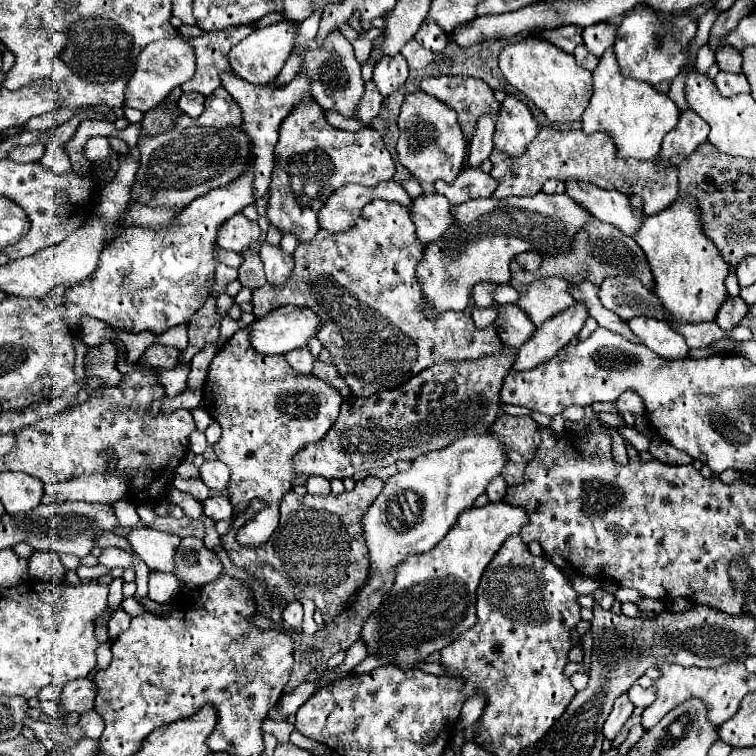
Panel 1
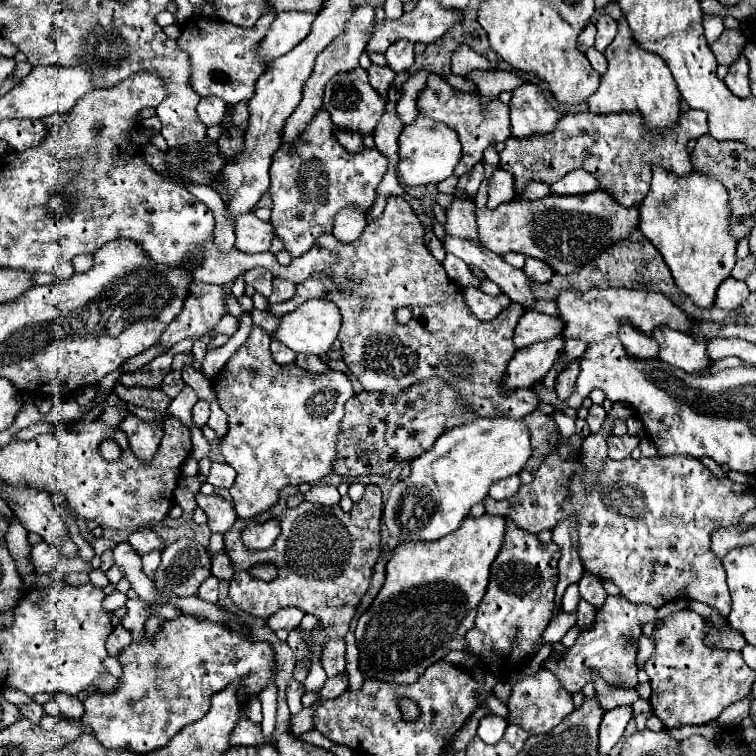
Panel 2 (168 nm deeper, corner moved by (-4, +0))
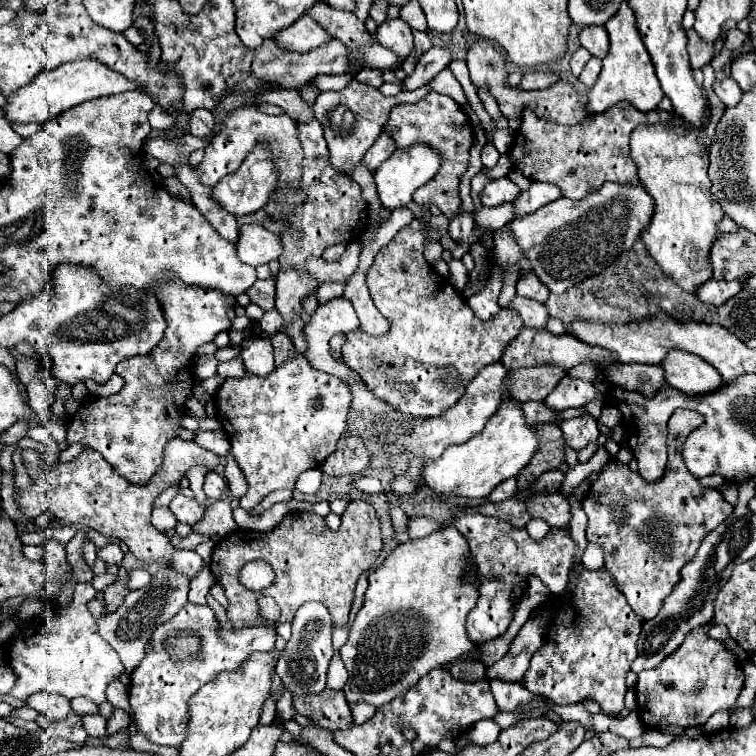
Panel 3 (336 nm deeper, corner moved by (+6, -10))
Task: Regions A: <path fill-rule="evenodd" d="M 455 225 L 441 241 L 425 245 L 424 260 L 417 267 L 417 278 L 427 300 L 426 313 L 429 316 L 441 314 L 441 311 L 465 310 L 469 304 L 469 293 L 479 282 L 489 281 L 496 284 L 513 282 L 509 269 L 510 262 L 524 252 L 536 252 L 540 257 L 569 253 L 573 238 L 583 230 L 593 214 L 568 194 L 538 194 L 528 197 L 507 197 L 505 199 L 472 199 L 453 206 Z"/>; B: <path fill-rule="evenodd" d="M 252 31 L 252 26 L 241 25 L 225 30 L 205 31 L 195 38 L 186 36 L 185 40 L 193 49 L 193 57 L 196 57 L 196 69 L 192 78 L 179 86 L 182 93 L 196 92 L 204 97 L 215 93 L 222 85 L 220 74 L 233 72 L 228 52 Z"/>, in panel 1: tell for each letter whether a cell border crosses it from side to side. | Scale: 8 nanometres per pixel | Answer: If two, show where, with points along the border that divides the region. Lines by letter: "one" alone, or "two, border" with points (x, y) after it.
A: one
B: one

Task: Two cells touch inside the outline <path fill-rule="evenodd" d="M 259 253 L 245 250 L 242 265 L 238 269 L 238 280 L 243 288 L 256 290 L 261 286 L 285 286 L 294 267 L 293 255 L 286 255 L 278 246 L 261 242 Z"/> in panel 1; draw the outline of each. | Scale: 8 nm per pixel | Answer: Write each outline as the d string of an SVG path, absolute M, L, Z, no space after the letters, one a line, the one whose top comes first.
M261 242L259 256L262 260L267 285L271 287L285 286L290 279L294 267L293 255L286 255L278 246Z
M245 250L241 255L241 259L243 259L242 265L237 269L238 280L240 280L242 287L254 291L261 288L261 286L267 285L259 253L253 252L253 250Z

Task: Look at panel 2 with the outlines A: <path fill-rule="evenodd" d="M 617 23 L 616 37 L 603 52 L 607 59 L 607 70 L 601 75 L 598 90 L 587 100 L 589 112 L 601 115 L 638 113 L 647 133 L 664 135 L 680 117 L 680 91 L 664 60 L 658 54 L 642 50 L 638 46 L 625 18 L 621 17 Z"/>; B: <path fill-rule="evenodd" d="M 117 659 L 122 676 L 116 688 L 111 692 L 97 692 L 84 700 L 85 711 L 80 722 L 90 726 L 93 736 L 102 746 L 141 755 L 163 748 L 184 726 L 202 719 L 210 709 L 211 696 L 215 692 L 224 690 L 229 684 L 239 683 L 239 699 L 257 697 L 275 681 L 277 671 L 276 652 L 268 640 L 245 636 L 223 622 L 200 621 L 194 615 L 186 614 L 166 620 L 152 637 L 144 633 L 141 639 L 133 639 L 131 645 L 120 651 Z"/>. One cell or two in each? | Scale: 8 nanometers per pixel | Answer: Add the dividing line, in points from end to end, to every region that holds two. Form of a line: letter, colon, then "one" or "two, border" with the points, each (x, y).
A: one
B: one

